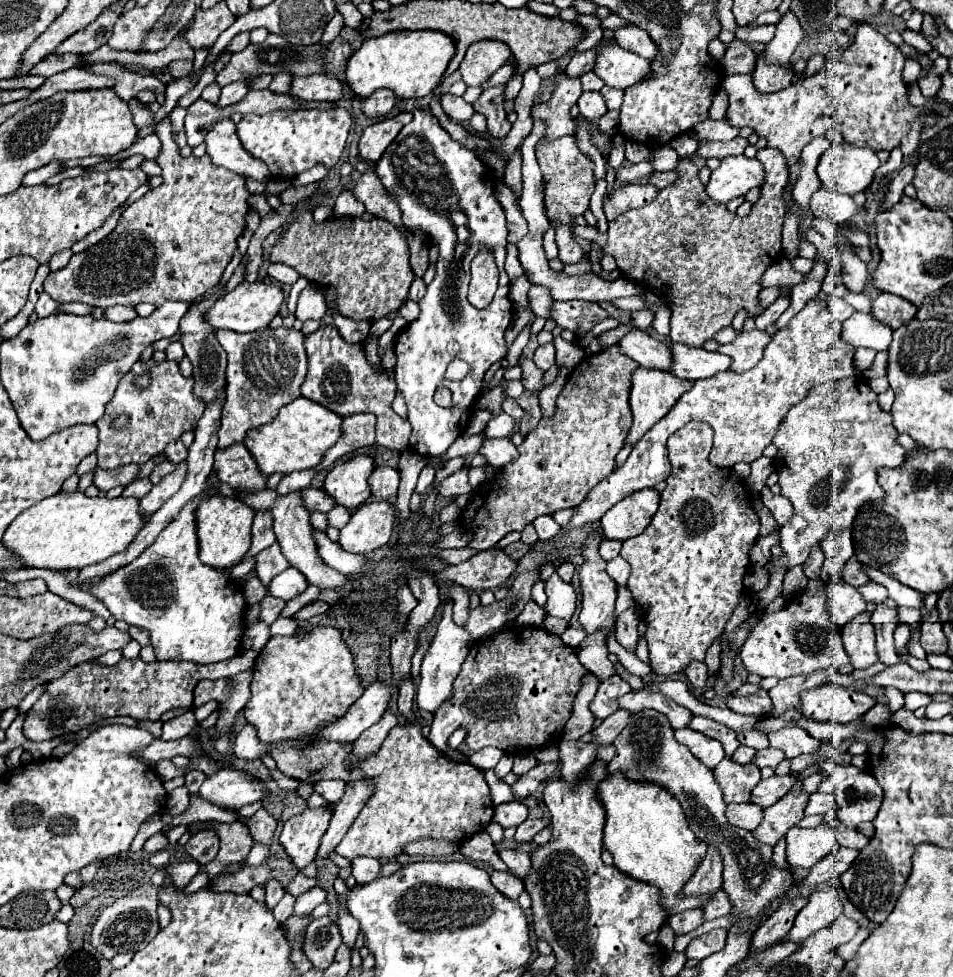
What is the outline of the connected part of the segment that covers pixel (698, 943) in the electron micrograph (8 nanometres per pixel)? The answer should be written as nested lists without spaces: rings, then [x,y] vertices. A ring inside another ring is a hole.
[[[712,930],[712,932],[702,934],[692,940],[686,948],[686,956],[694,958],[694,960],[702,960],[702,958],[722,950],[724,944],[726,944],[726,930]]]

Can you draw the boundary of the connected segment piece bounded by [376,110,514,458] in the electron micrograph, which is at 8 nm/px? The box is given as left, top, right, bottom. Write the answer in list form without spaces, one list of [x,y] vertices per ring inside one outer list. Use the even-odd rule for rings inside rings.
[[[414,110],[414,120],[406,124],[386,148],[376,172],[388,194],[400,204],[402,224],[408,230],[422,232],[430,244],[438,248],[436,276],[428,284],[426,296],[418,302],[420,316],[404,326],[394,350],[398,358],[394,376],[408,406],[408,422],[412,424],[410,448],[424,458],[434,458],[446,454],[462,434],[474,402],[482,392],[486,370],[508,356],[504,332],[510,326],[514,304],[508,298],[510,278],[504,272],[508,244],[506,214],[494,196],[494,170],[462,144],[454,142],[440,126],[438,118],[426,110]],[[460,228],[464,228],[464,236],[458,234]],[[480,246],[490,246],[494,250],[500,272],[496,296],[482,310],[474,308],[466,298],[470,262]],[[454,358],[470,366],[470,372],[460,382],[452,382],[444,376]],[[440,386],[452,392],[450,408],[442,408],[434,402],[434,392]]]

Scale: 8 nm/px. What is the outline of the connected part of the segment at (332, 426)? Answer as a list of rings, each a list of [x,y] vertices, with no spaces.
[[[300,396],[284,408],[280,408],[276,420],[248,432],[244,446],[250,450],[250,454],[258,462],[258,468],[264,474],[290,474],[296,470],[316,468],[324,458],[326,450],[332,448],[332,444],[336,444],[336,438],[340,438],[342,420],[342,416],[336,416],[322,404],[316,404],[314,400]]]

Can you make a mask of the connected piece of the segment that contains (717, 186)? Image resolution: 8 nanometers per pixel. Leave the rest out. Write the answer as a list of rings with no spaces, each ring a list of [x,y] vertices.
[[[744,154],[730,156],[712,172],[706,194],[718,204],[726,204],[736,196],[746,196],[752,188],[762,188],[764,176],[766,172],[760,166],[760,160],[746,158]]]

